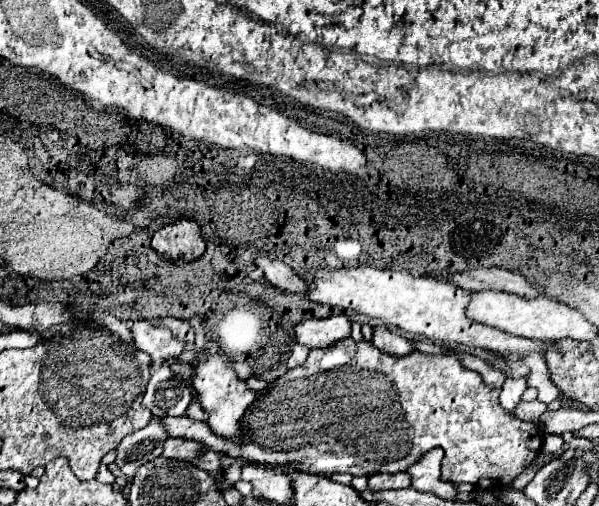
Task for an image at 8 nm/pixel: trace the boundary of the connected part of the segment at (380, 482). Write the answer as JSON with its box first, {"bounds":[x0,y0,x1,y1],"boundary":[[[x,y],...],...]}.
{"bounds":[367,472,409,490],"boundary":[[[399,472],[399,474],[373,474],[369,476],[367,488],[369,490],[399,490],[399,488],[409,488],[409,476],[407,472]]]}

